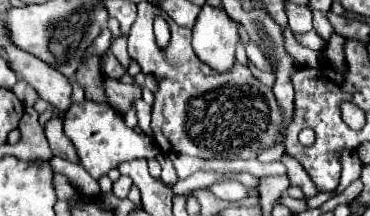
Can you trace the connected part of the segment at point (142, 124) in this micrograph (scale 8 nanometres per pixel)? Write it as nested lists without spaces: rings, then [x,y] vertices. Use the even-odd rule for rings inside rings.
[[[137,100],[135,102],[135,110],[137,110],[137,120],[139,120],[139,128],[145,134],[151,134],[149,122],[151,122],[151,106],[145,100]]]

